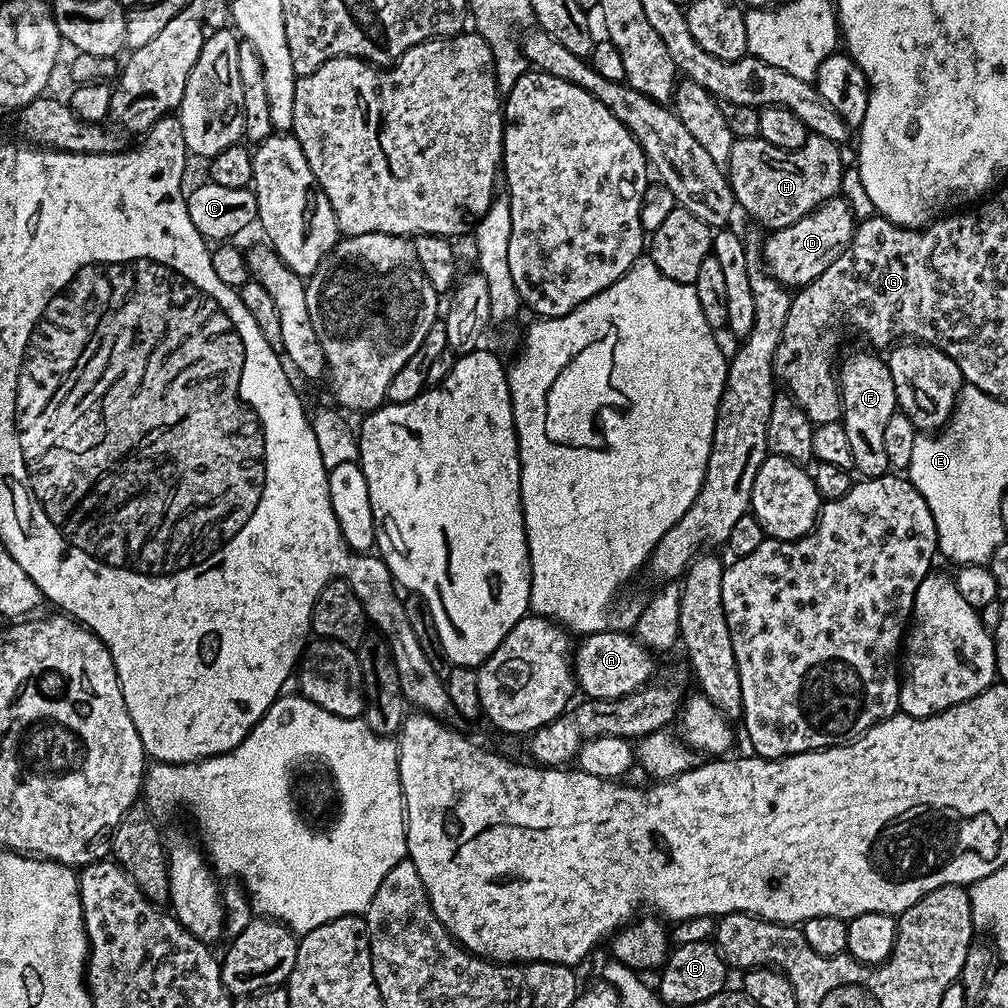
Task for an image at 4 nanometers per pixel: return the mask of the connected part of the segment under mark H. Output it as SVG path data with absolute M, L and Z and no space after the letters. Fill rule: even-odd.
M811 134L801 148L789 152L759 138L736 138L726 165L728 185L732 187L737 205L745 208L761 224L761 229L785 228L839 193L836 191L844 176L840 152L841 145L830 142L830 138Z

